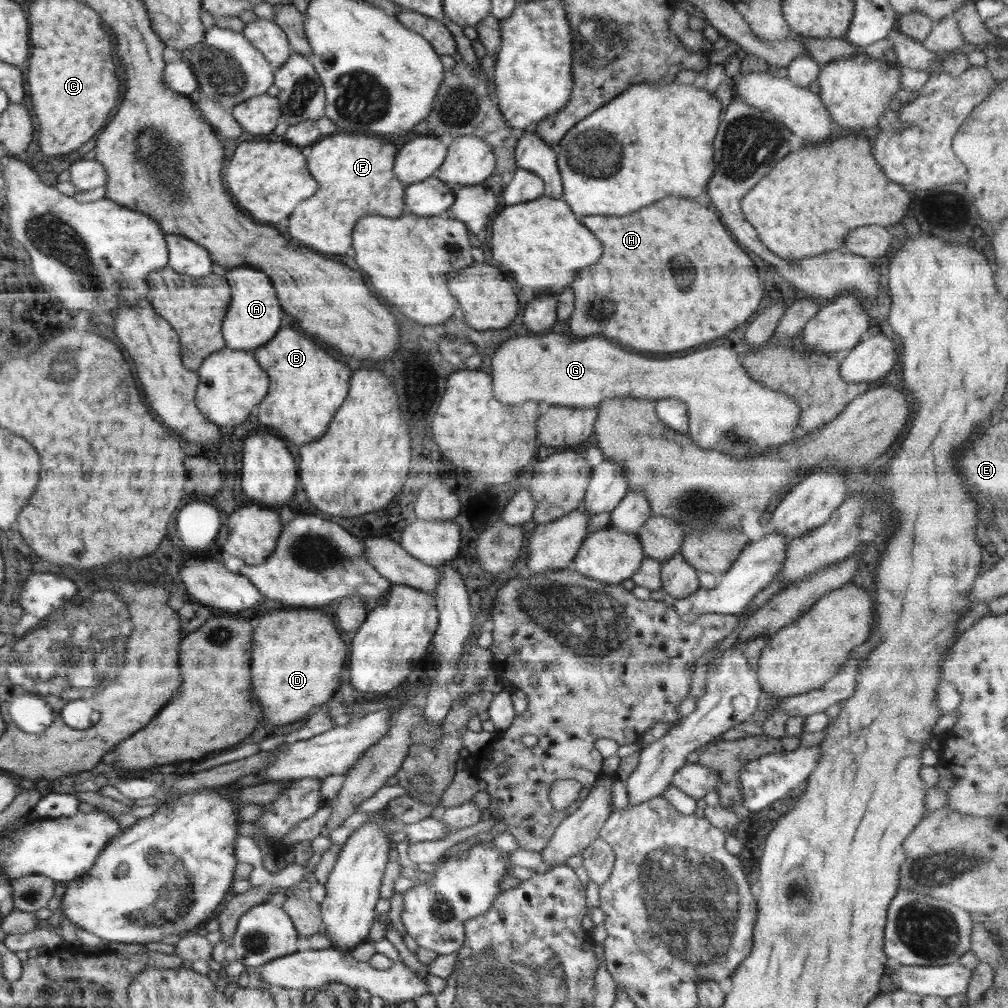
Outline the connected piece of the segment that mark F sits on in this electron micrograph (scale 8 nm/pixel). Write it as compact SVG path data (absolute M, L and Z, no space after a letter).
M364 134L325 136L324 140L316 142L310 150L308 170L320 188L292 212L288 222L290 236L320 252L344 254L352 246L350 236L356 220L370 214L386 218L402 215L406 210L405 186L392 174L396 154L392 144L368 138Z

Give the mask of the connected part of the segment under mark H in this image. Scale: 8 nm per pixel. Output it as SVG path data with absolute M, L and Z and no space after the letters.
M668 196L664 200L658 200L630 216L602 216L592 215L585 216L580 222L594 232L594 236L602 242L604 246L604 254L598 260L598 264L586 268L580 272L580 276L574 280L572 290L576 296L574 302L574 312L569 318L569 325L574 336L608 336L608 338L616 338L622 344L628 344L636 350L654 350L654 352L678 352L678 350L688 350L692 346L716 340L720 336L724 336L726 332L734 330L736 326L744 324L760 306L762 300L762 288L760 288L760 280L754 268L754 262L748 258L748 254L744 250L740 250L736 246L736 242L730 238L730 234L726 232L726 228L718 222L716 214L710 208L702 208L700 204L696 204L694 200L688 198L680 198L680 196Z

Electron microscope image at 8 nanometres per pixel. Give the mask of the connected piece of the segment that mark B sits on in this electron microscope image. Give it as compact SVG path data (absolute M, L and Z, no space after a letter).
M284 326L270 343L254 350L260 368L269 378L267 395L258 404L258 422L266 432L299 447L324 436L348 394L352 376L348 364L334 360L334 356L318 344L321 343Z

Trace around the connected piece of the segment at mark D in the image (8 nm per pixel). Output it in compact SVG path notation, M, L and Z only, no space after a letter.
M314 608L274 612L259 619L258 628L254 627L252 633L252 692L254 700L262 708L262 722L270 726L284 726L306 718L314 706L332 698L340 686L347 645L342 642L339 629L332 624L332 618Z

